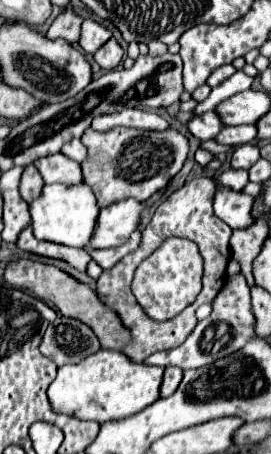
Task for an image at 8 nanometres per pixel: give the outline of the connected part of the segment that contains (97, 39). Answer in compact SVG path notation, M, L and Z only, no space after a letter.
M86 18L86 20L82 22L82 32L80 32L80 42L78 42L78 44L82 46L84 52L94 54L110 36L112 36L112 32L110 32L106 26L98 24L98 22L92 20L92 18Z

